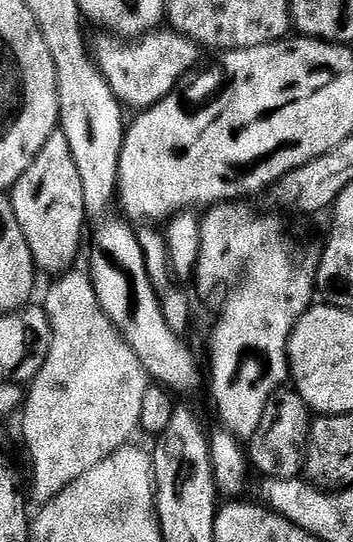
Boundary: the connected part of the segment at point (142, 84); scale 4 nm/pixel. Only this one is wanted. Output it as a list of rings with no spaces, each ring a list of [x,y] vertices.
[[[161,28],[144,35],[139,40],[124,41],[115,36],[103,36],[94,42],[94,61],[110,84],[116,99],[133,111],[143,112],[149,106],[161,102],[175,90],[180,79],[197,69],[201,47],[185,34],[177,34],[171,28]]]

